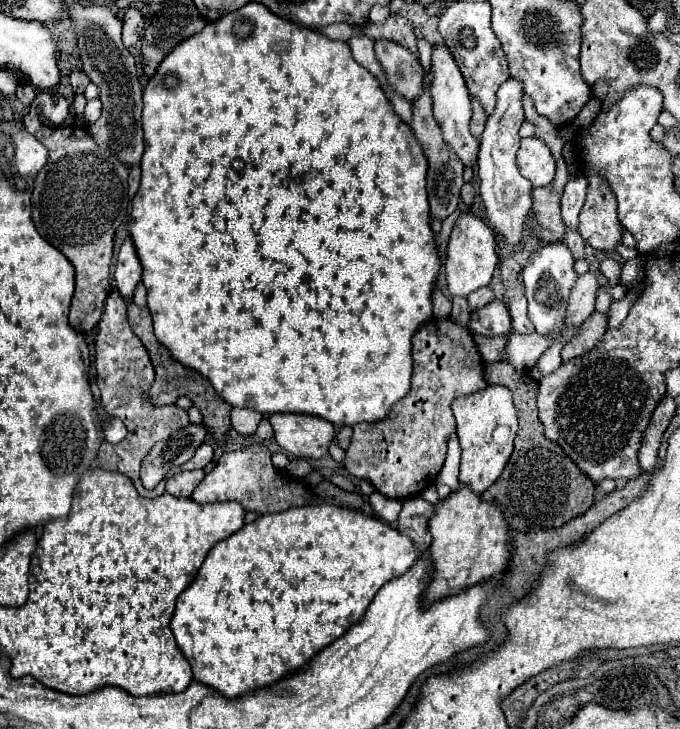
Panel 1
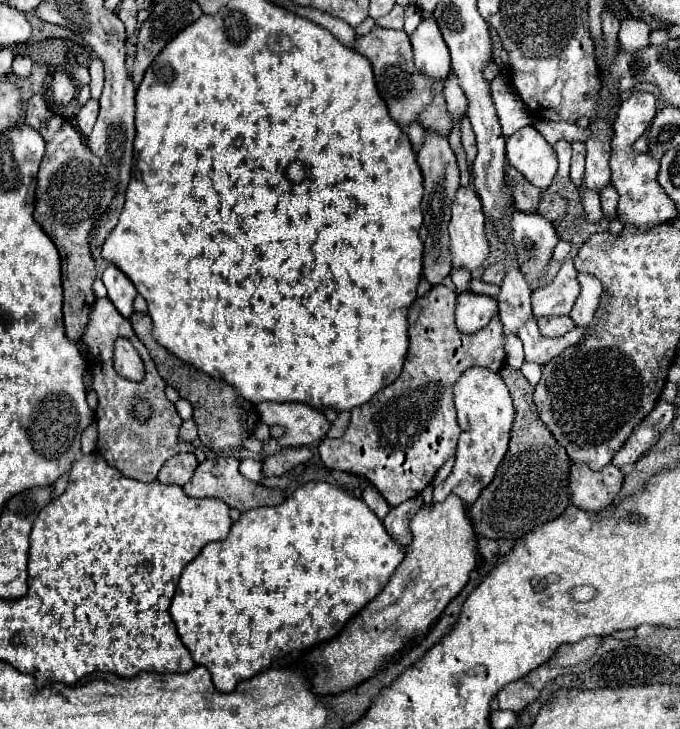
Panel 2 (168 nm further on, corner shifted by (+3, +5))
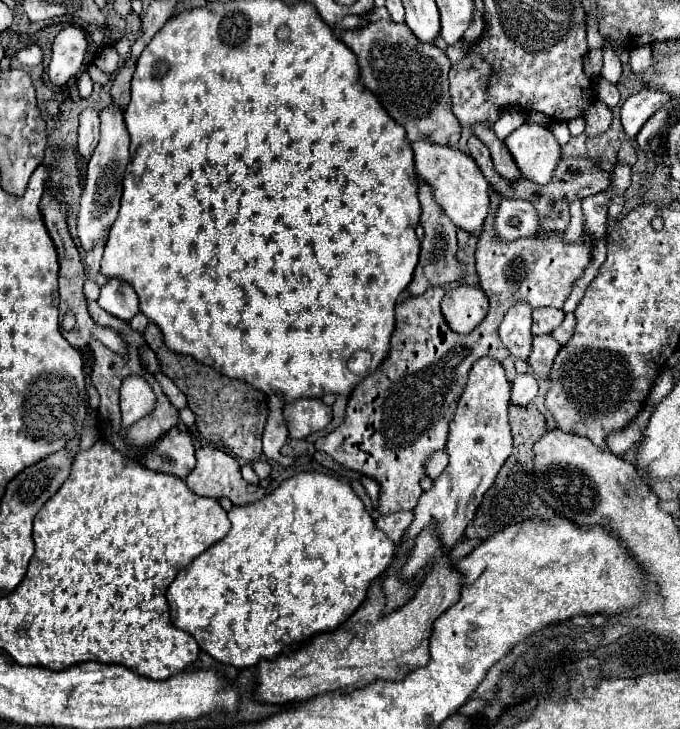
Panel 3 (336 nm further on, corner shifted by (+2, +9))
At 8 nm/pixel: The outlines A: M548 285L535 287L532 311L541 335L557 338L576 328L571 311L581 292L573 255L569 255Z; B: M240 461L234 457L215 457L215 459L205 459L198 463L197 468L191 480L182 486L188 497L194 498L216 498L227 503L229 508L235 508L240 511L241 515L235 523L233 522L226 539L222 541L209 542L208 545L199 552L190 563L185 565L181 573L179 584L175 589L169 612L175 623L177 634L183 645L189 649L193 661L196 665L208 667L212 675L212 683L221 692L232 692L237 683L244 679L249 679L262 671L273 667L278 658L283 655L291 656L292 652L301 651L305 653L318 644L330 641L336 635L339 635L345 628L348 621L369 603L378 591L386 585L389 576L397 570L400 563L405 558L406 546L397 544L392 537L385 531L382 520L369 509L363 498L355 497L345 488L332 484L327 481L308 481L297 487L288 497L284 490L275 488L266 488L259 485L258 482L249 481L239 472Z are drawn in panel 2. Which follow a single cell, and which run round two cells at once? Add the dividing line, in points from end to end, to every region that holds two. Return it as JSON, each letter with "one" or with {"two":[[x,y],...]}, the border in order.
{"A":{"two":[[569,316],[542,315],[536,318]]},"B":{"two":[[286,496],[279,504],[255,507],[244,510],[241,513]]}}

